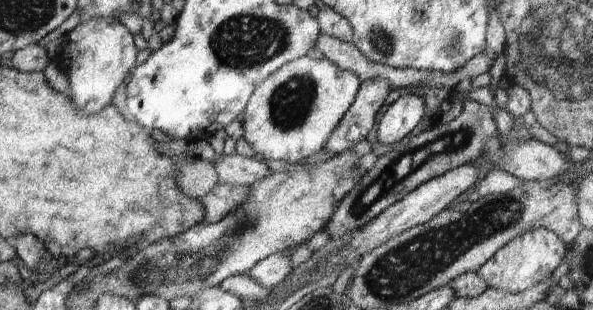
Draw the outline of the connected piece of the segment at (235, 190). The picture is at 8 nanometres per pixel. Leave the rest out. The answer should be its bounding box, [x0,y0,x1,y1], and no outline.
[197,185,249,225]

